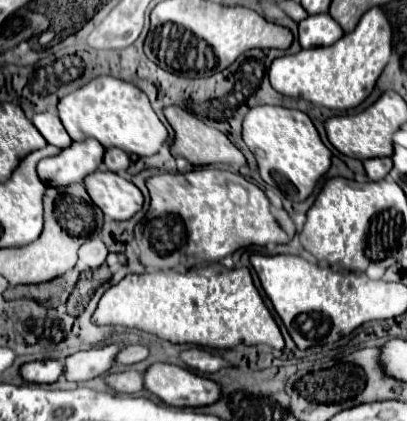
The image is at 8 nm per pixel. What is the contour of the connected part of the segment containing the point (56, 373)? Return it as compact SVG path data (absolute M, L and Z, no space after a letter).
M33 361L21 367L23 379L31 383L55 383L63 377L65 367L61 361Z

